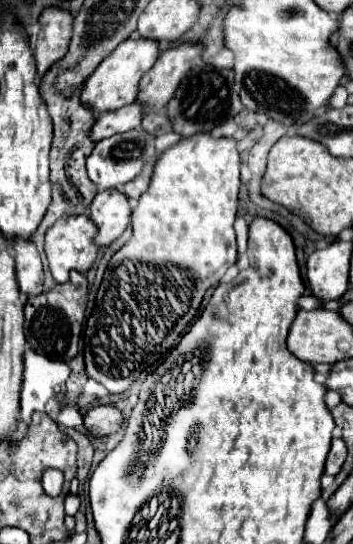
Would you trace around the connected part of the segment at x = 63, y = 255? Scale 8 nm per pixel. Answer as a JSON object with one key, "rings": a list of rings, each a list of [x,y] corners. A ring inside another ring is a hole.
{"rings":[[[88,215],[62,217],[46,231],[44,249],[46,249],[50,271],[52,271],[52,277],[56,279],[56,283],[66,283],[70,269],[86,273],[94,265],[96,255],[98,255],[98,245],[94,243],[94,235],[96,233],[98,233],[98,229],[96,229],[94,221]]]}

